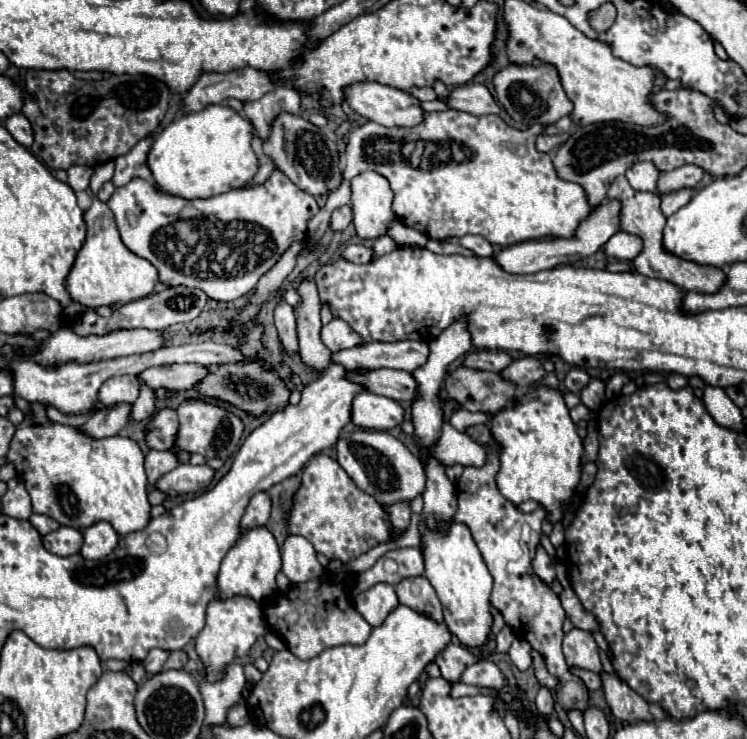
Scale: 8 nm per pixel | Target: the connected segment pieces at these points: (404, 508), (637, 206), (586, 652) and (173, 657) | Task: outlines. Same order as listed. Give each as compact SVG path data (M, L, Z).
M408 503L388 505L386 509L388 509L388 513L390 513L394 531L404 531L404 529L408 529L408 525L410 525L410 517L412 517L412 513L410 513L410 505L408 505Z
M620 175L610 185L608 197L622 201L622 215L620 215L620 219L622 219L622 231L638 235L642 239L642 251L632 261L638 273L642 273L646 277L666 279L666 281L682 287L684 291L702 291L702 293L716 293L716 291L720 291L722 283L726 283L726 275L724 275L722 269L702 267L702 265L696 265L692 261L684 261L684 259L674 257L672 253L664 251L664 247L662 247L662 229L664 229L666 217L660 211L660 197L658 195L634 191L628 185L628 179L624 175Z
M572 629L564 635L564 657L570 667L574 669L586 669L600 673L600 649L592 637L592 633L582 629Z
M172 651L170 657L166 659L162 671L170 671L170 669L182 669L184 663L188 661L188 655L184 651Z

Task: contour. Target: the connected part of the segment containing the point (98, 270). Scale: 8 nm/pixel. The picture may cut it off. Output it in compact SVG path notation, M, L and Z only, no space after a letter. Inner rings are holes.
M94 197L92 207L86 211L86 223L88 223L86 243L80 249L66 281L70 295L90 309L102 305L124 305L134 299L152 295L154 285L158 283L158 269L148 259L134 255L122 243L110 207Z

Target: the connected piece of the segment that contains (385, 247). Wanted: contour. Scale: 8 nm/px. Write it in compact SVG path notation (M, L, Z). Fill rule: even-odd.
M382 236L376 239L372 246L374 253L372 260L374 261L374 259L377 259L381 255L392 252L397 247L398 246L396 245L395 241L389 236Z

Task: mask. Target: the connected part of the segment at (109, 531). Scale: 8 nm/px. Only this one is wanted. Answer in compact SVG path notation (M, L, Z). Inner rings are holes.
M100 521L84 531L84 545L80 549L80 555L84 559L102 559L108 557L116 545L118 545L116 531L112 529L110 523Z

